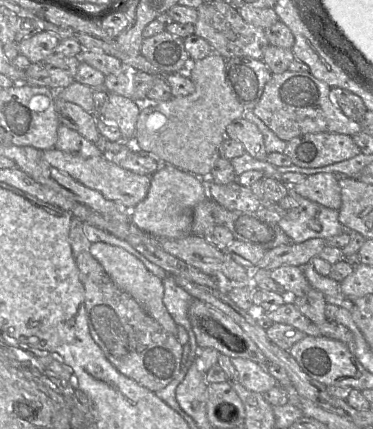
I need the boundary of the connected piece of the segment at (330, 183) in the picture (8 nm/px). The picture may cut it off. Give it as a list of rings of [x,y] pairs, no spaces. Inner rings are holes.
[[[316,173],[295,184],[293,189],[310,201],[333,210],[339,210],[341,207],[339,178],[339,175],[333,173]]]

